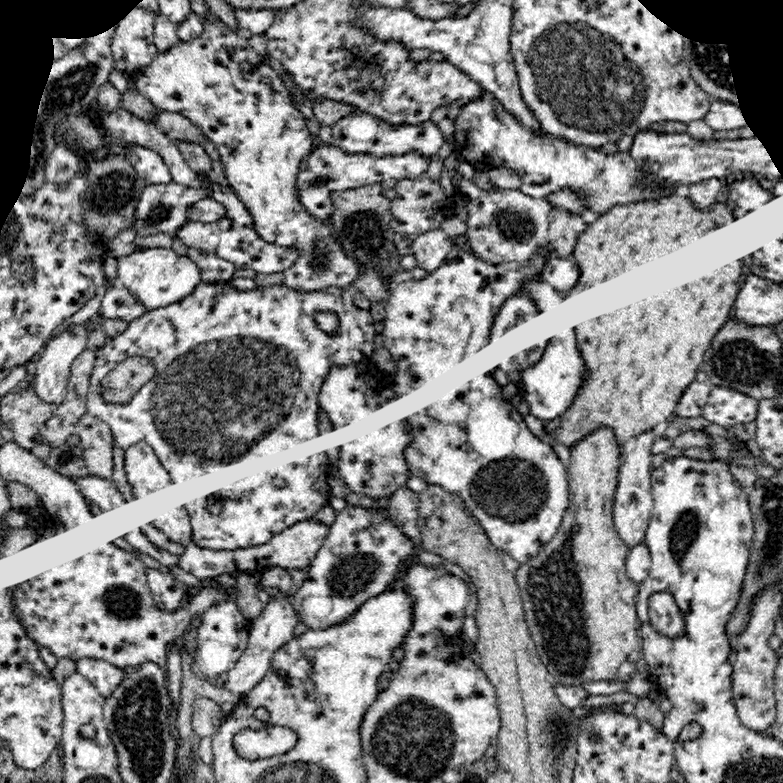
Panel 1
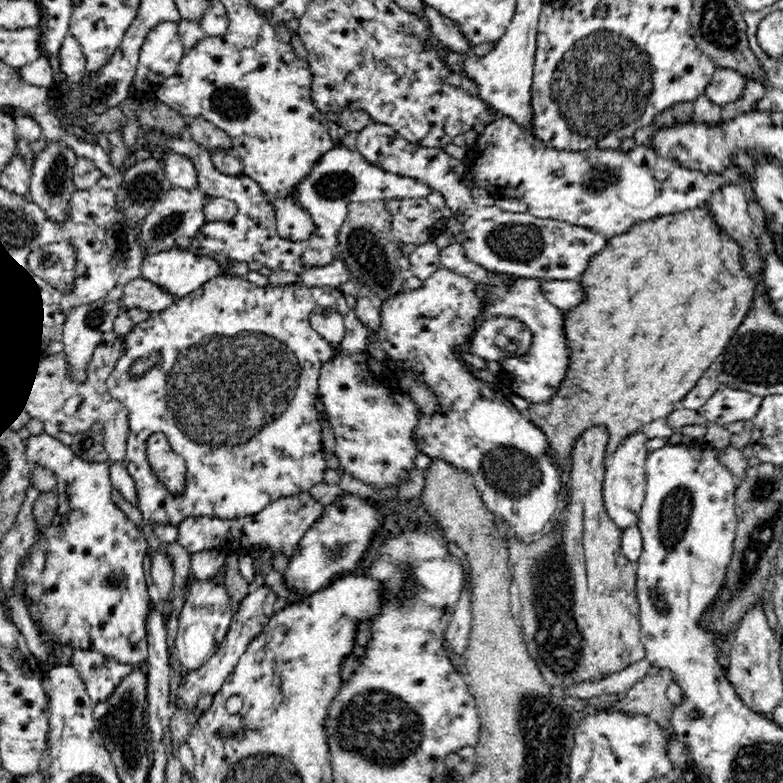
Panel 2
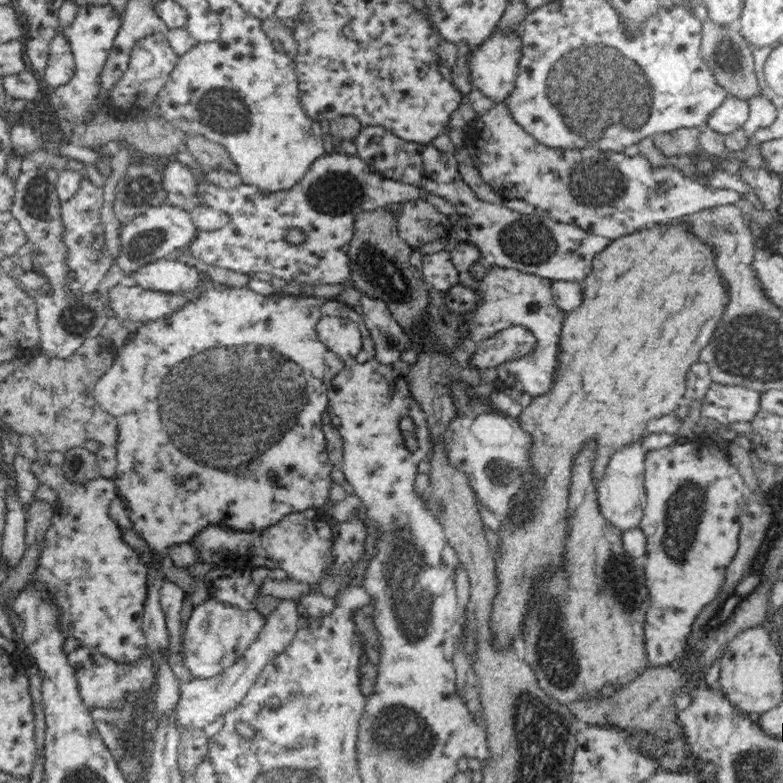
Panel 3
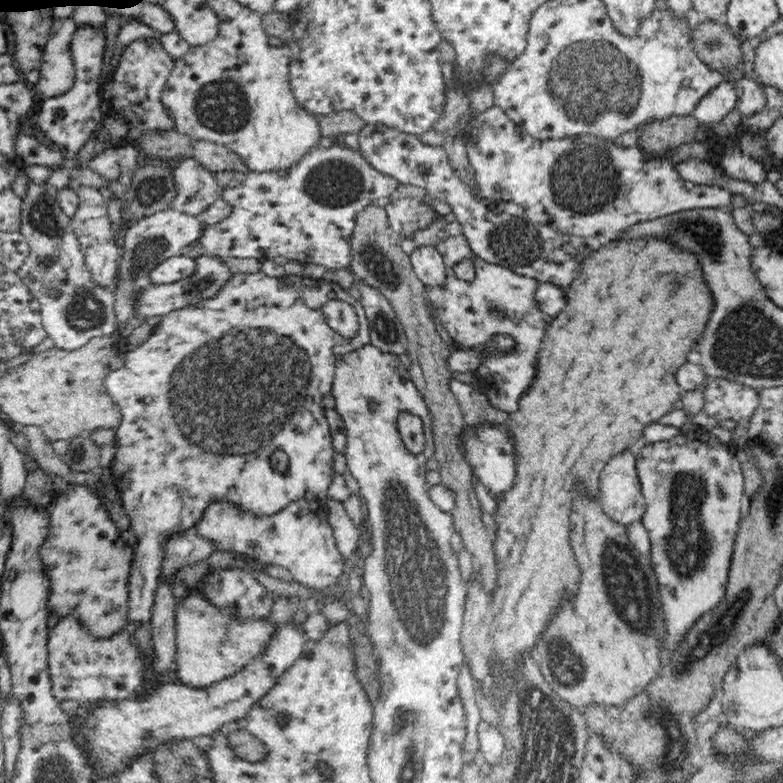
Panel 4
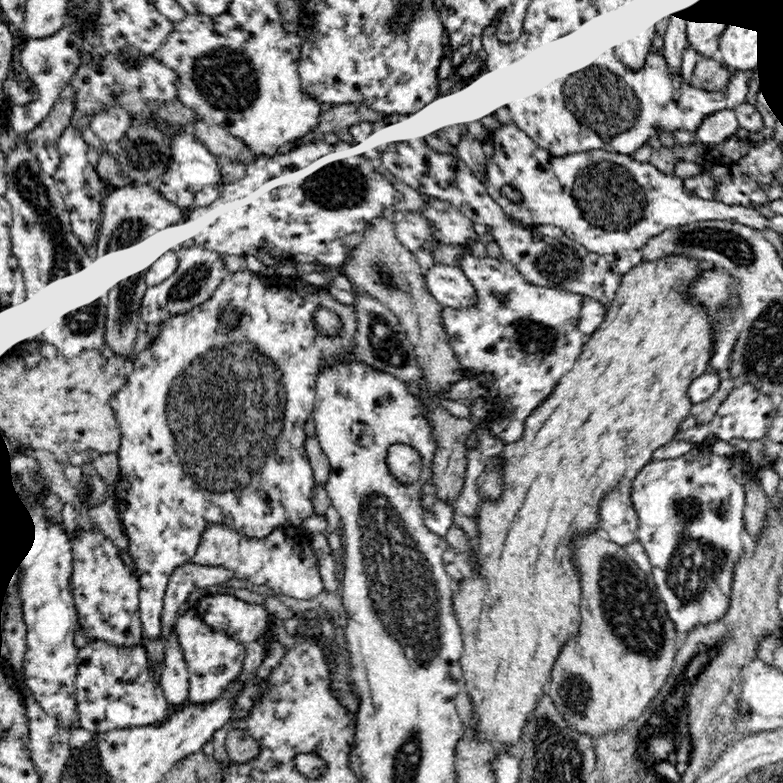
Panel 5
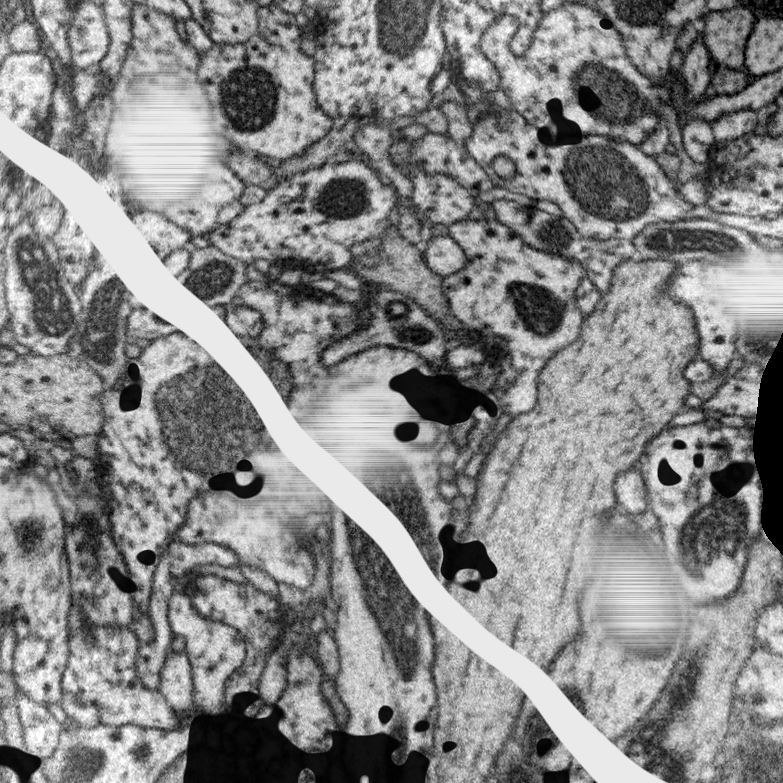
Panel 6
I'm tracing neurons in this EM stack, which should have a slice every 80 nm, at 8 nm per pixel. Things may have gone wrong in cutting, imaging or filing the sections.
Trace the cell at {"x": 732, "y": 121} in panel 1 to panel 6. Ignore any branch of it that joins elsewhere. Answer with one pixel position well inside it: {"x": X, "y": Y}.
{"x": 737, "y": 124}

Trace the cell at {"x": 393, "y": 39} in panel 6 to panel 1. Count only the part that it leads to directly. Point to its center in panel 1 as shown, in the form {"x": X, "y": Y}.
{"x": 312, "y": 40}

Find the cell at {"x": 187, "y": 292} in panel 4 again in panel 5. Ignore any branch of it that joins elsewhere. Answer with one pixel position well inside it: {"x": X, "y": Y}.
{"x": 197, "y": 276}

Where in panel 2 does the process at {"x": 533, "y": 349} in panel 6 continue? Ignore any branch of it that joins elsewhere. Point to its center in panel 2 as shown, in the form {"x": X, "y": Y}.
{"x": 536, "y": 377}

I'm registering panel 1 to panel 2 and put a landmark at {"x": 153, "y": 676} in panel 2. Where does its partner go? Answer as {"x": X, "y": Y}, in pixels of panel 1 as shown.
{"x": 170, "y": 683}

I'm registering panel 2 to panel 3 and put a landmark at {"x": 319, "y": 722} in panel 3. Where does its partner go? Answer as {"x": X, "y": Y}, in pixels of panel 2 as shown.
{"x": 291, "y": 709}

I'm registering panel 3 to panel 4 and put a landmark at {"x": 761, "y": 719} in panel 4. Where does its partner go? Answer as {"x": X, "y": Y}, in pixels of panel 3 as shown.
{"x": 754, "y": 702}

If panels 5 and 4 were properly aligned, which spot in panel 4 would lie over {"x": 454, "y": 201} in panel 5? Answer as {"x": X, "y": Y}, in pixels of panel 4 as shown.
{"x": 432, "y": 186}

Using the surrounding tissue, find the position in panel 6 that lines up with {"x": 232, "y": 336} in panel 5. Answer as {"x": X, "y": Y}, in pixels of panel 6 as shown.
{"x": 243, "y": 335}

